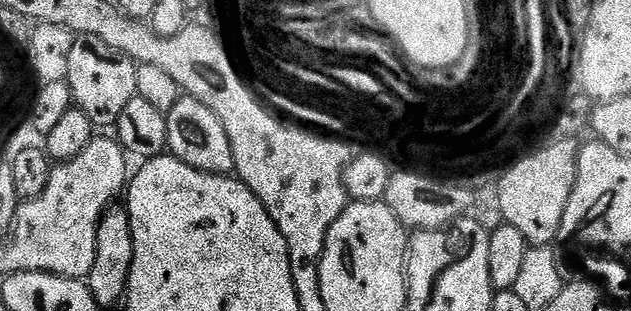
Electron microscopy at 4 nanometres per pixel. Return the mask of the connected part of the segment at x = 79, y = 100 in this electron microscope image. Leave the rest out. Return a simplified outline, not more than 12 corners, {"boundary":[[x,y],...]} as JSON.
{"boundary":[[75,36],[65,79],[96,127],[138,96],[137,61]]}

